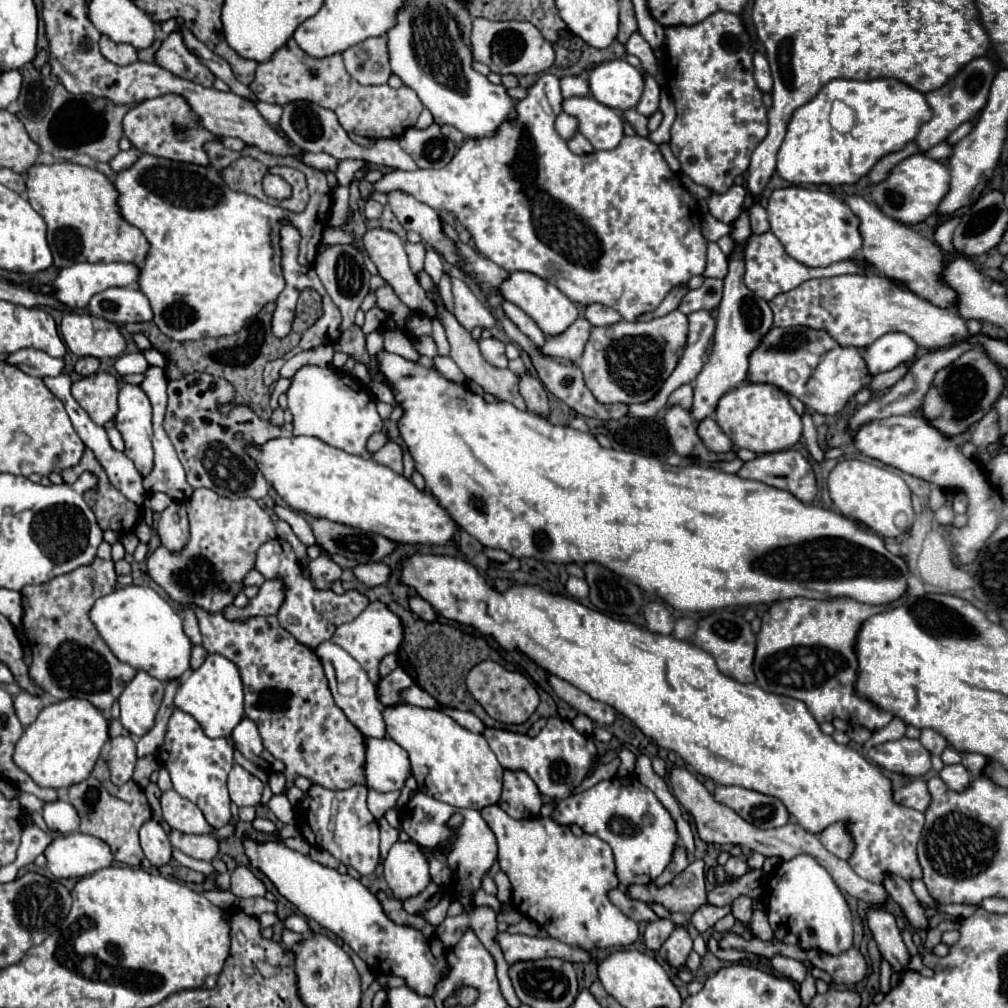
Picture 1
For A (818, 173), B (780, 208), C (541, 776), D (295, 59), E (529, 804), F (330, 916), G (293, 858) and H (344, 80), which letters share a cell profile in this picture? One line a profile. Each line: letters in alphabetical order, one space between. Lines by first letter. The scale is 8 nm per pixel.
A
B
C
D H
E
F G

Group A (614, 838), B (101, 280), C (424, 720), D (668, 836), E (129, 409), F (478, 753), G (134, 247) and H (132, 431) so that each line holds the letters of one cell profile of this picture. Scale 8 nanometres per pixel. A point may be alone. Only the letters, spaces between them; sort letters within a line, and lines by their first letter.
A D
B
C F
E H
G

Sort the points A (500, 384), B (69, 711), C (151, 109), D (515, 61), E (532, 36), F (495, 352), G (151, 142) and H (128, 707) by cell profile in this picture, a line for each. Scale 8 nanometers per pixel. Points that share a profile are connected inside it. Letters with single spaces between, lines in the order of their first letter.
A
B
C G
D E
F
H

